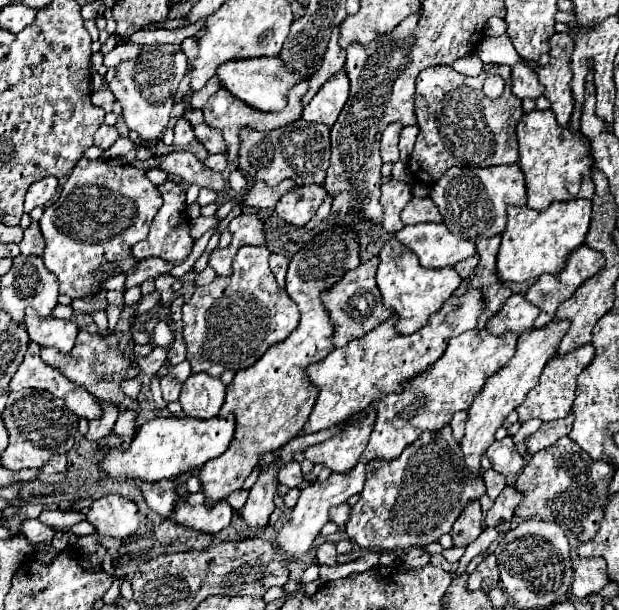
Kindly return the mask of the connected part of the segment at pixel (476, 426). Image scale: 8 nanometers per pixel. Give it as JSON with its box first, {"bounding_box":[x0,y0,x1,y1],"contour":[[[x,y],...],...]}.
{"bounding_box":[461,320,569,478],"contour":[[[559,320],[559,322],[547,324],[541,330],[531,328],[529,332],[523,332],[519,336],[517,352],[515,352],[513,360],[509,360],[509,364],[503,370],[495,372],[485,382],[485,388],[471,404],[469,418],[465,424],[465,436],[461,440],[461,452],[465,458],[465,466],[473,478],[477,478],[481,472],[481,456],[495,442],[495,432],[503,426],[505,418],[525,400],[525,394],[533,388],[533,384],[537,384],[537,378],[539,378],[543,366],[557,354],[557,348],[561,344],[561,338],[565,336],[565,330],[569,330],[569,320]]]}

